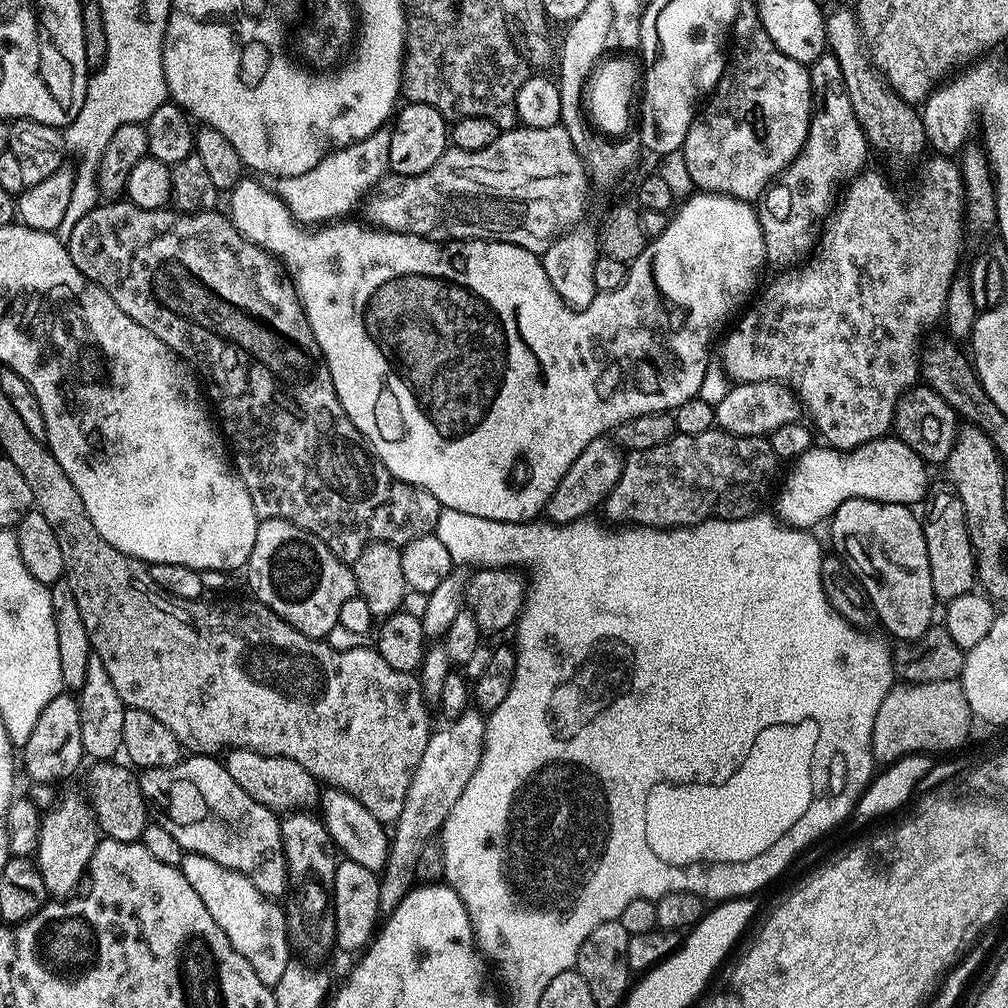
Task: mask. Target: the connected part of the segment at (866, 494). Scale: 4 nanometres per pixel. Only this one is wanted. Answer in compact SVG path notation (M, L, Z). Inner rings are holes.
M877 438L867 440L856 448L841 450L831 446L817 448L812 446L796 456L793 468L789 470L784 485L780 488L780 516L787 527L801 530L811 529L811 524L819 520L827 521L838 505L846 499L872 499L878 503L904 504L916 506L920 499L923 501L929 495L928 472L926 461L910 446L906 446L898 438Z

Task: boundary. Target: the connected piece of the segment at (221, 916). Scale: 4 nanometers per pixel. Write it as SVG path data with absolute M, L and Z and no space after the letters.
M197 852L181 855L178 867L186 882L194 886L198 898L202 898L206 910L210 910L210 918L214 918L214 922L222 926L226 938L230 938L230 946L250 962L250 970L258 974L263 984L276 985L290 963L288 923L279 913L279 905L268 900L246 874Z

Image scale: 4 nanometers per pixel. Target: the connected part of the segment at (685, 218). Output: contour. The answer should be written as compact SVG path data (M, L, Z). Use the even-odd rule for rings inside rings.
M242 178L239 183L230 190L232 196L228 200L228 204L232 207L230 211L230 219L234 227L244 235L251 244L257 244L259 248L263 248L265 252L273 257L279 258L291 271L294 273L296 287L300 293L300 300L304 303L304 312L308 316L310 326L314 330L314 338L318 342L318 346L322 350L324 360L328 363L328 369L332 375L334 382L334 390L338 394L338 398L342 402L342 410L346 410L346 414L350 418L350 422L354 422L354 426L360 431L365 441L370 445L371 451L374 453L375 459L380 460L386 466L386 470L391 476L407 484L413 484L419 488L425 488L430 494L434 494L434 498L438 498L438 502L444 508L453 508L454 510L462 510L462 514L474 514L478 518L490 518L502 522L506 526L516 526L512 524L520 524L523 520L532 522L537 519L536 516L545 511L550 502L550 498L554 494L554 490L558 490L558 482L562 482L562 478L566 474L566 470L574 462L574 458L578 458L578 454L582 454L582 450L586 450L586 446L590 446L590 442L601 439L605 435L604 428L615 430L621 424L625 424L630 418L634 418L642 412L666 412L669 409L675 410L678 406L682 406L682 402L699 397L700 387L702 386L702 378L706 374L710 357L708 357L708 347L712 344L712 335L716 332L716 324L720 324L736 307L739 306L740 300L744 300L752 291L755 293L756 275L760 272L760 267L765 267L766 257L764 255L764 235L760 229L760 218L757 209L753 207L749 201L735 200L732 196L718 196L715 194L692 194L687 197L688 200L684 206L669 219L666 230L662 234L651 237L647 241L645 249L642 250L640 258L631 262L628 268L628 276L624 279L624 284L618 286L613 292L602 292L597 294L590 302L590 306L574 311L571 305L566 304L564 299L559 296L550 282L550 278L546 278L546 270L544 269L544 261L537 253L526 250L522 246L514 246L506 242L498 242L497 240L453 240L449 239L448 244L435 244L435 239L425 238L423 236L414 236L407 232L386 232L383 230L362 230L358 226L348 226L346 228L336 228L334 230L324 230L316 236L310 238L296 238L290 232L292 226L292 215L290 210L281 202L279 196L271 187L263 188L256 180L248 180Z

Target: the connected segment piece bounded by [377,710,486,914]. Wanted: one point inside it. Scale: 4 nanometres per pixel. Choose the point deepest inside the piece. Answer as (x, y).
(451, 756)

